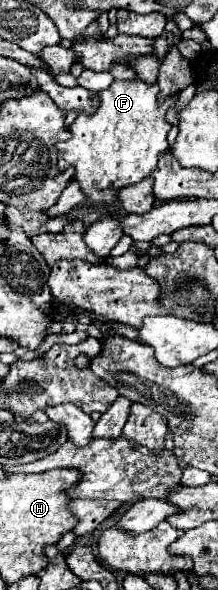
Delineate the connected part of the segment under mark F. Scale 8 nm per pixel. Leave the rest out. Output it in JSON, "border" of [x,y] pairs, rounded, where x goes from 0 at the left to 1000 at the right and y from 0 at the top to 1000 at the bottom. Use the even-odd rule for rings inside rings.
{"border":[[[647,132],[518,136],[518,142],[445,159],[454,180],[436,190],[362,190],[353,203],[317,214],[335,234],[271,241],[271,288],[344,281],[344,305],[362,305],[408,346],[509,346],[537,336],[537,322],[601,315],[674,302],[711,285],[739,258],[775,251],[766,227],[784,210],[757,193],[812,176],[821,159],[775,159],[729,173],[720,139],[674,142]],[[528,312],[528,319],[500,319]]]}

